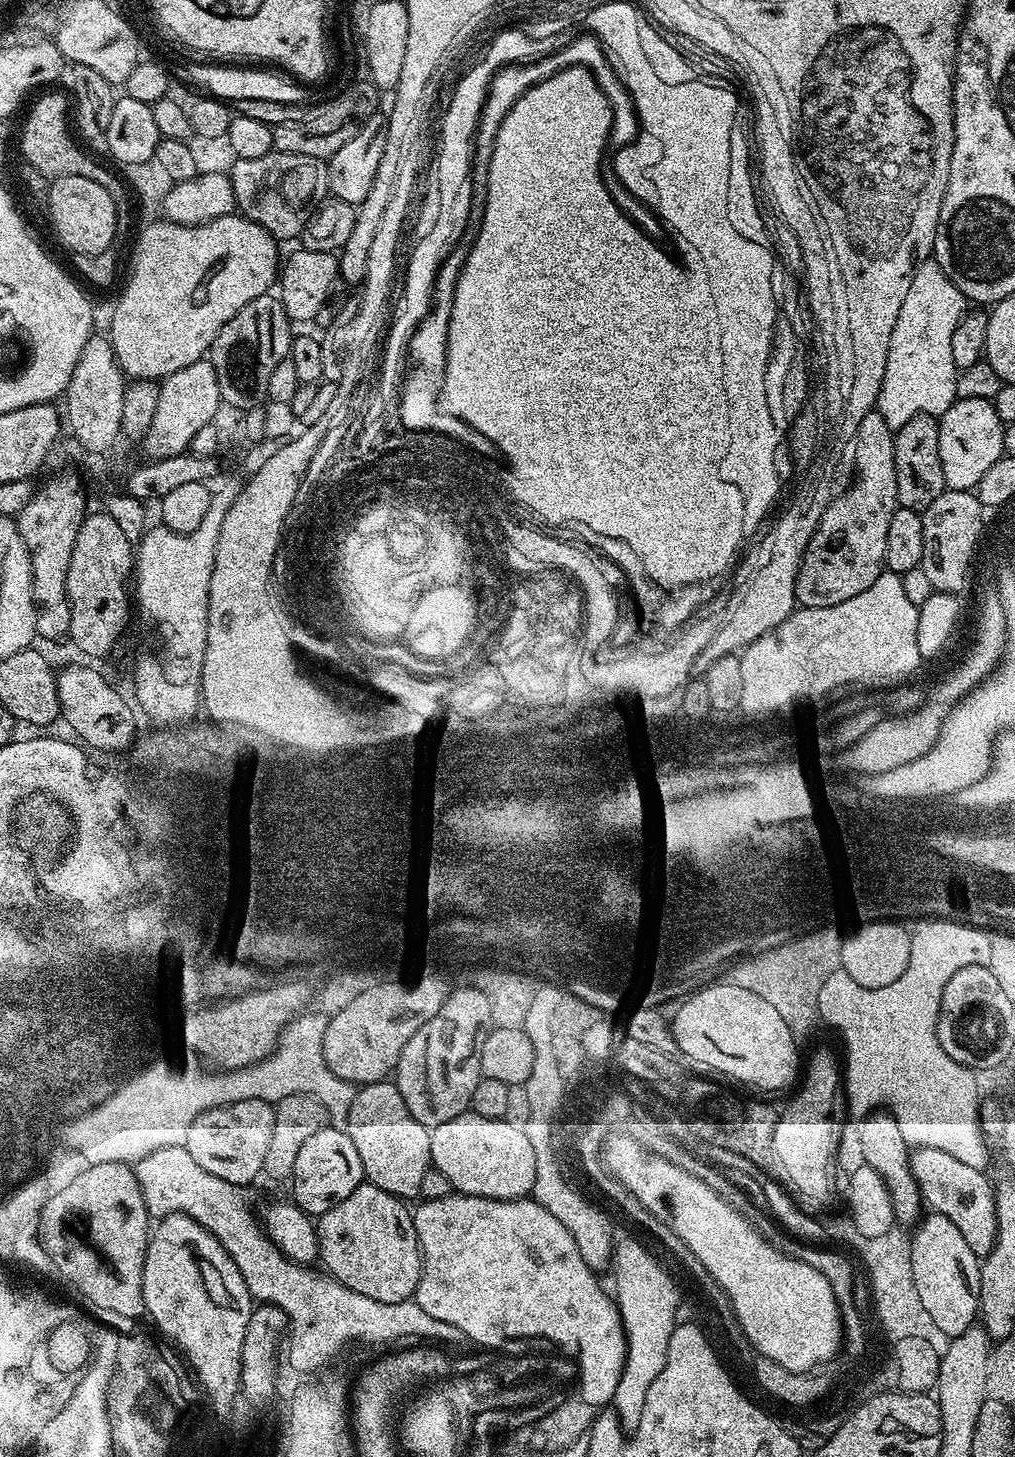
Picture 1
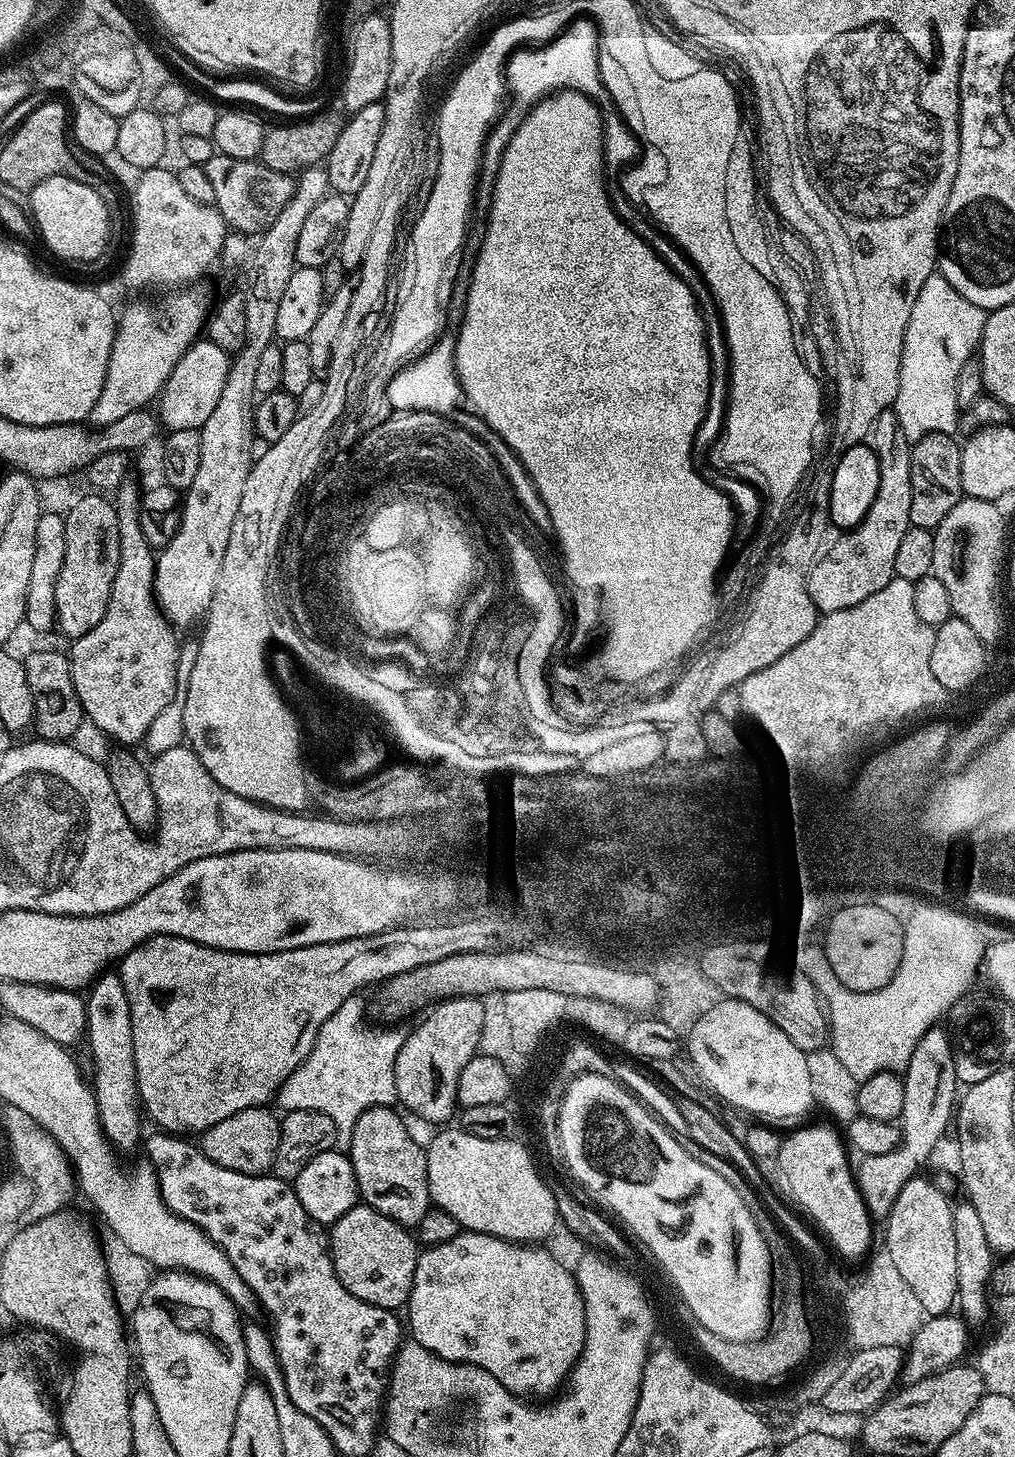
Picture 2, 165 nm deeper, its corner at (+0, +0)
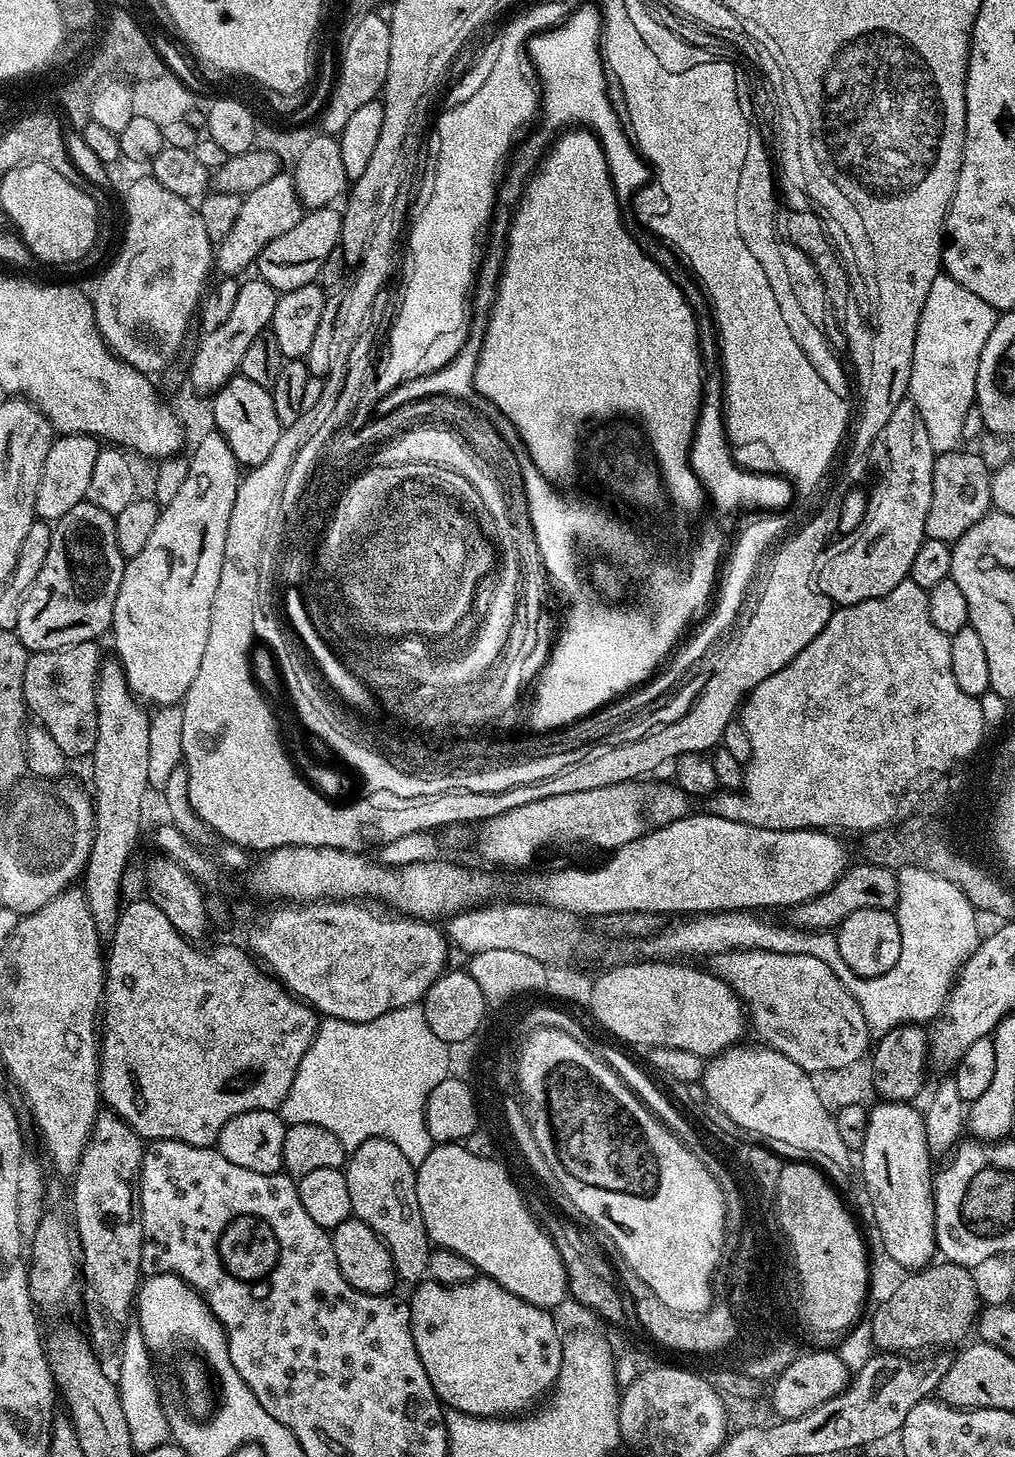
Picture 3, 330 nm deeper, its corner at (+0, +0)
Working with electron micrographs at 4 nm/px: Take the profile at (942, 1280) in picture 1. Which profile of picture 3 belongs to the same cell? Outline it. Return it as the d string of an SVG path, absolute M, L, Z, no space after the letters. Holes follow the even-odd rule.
M883 1100L868 1108L868 1121L864 1131L864 1143L858 1149L860 1176L872 1203L872 1220L880 1231L884 1243L882 1252L906 1270L922 1269L937 1255L934 1234L934 1159L927 1150L924 1113L912 1102Z

